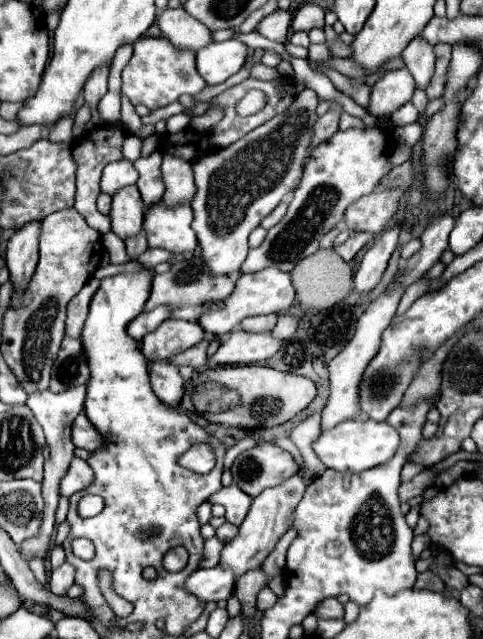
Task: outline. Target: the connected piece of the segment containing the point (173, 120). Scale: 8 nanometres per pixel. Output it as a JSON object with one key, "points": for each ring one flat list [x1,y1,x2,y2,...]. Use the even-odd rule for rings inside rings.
{"points":[[177,114,177,116,171,116,169,120,167,120,167,132,169,134,177,134,177,132,181,132,181,130,185,130,187,128,187,124,189,124,189,116,187,114]]}

